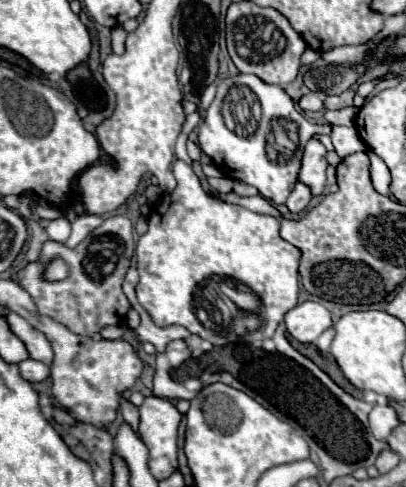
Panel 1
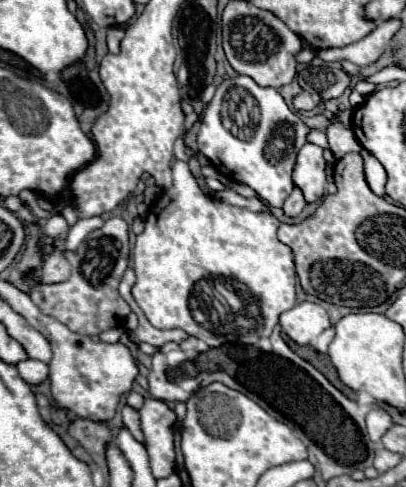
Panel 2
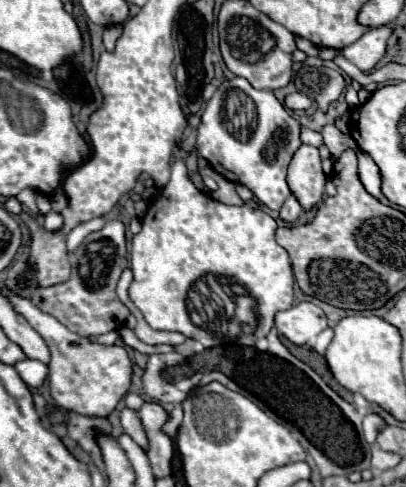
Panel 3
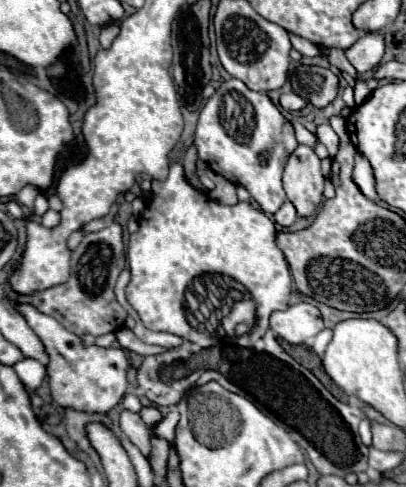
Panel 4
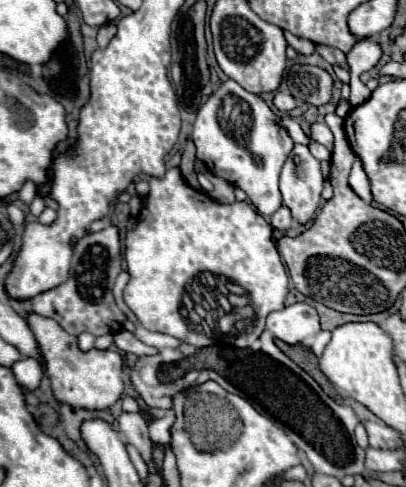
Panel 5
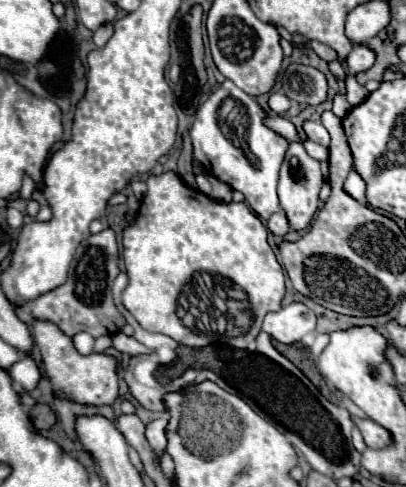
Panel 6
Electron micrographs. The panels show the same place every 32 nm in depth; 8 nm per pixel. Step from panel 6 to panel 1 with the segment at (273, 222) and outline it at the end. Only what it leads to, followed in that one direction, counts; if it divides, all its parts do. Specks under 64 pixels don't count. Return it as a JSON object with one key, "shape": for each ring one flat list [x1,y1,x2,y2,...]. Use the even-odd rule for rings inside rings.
{"shape":[[296,184,292,194,286,200,286,208,292,214,298,214,298,212,302,212,308,206,308,202,310,202,310,190,304,184]]}

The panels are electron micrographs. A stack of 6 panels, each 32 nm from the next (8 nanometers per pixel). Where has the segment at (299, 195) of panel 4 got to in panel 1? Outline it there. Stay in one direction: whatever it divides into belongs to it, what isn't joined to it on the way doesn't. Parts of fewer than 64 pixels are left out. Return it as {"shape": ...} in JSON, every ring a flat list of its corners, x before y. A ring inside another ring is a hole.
{"shape":[[310,140,302,150,302,164,298,170,298,182,302,182,304,186,310,188,312,198,320,196,326,188,328,162,324,156,326,156,326,148,316,140]]}

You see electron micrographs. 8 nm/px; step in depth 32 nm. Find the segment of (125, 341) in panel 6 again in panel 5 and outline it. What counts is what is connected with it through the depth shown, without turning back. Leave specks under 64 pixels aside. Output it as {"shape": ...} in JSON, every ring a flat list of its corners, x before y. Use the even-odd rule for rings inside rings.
{"shape":[[120,330,114,334,114,344,120,352,130,352,130,354,136,354,136,356,146,356,146,354,156,354,154,348,142,344,140,340,136,340,134,334,126,332,126,330]]}

